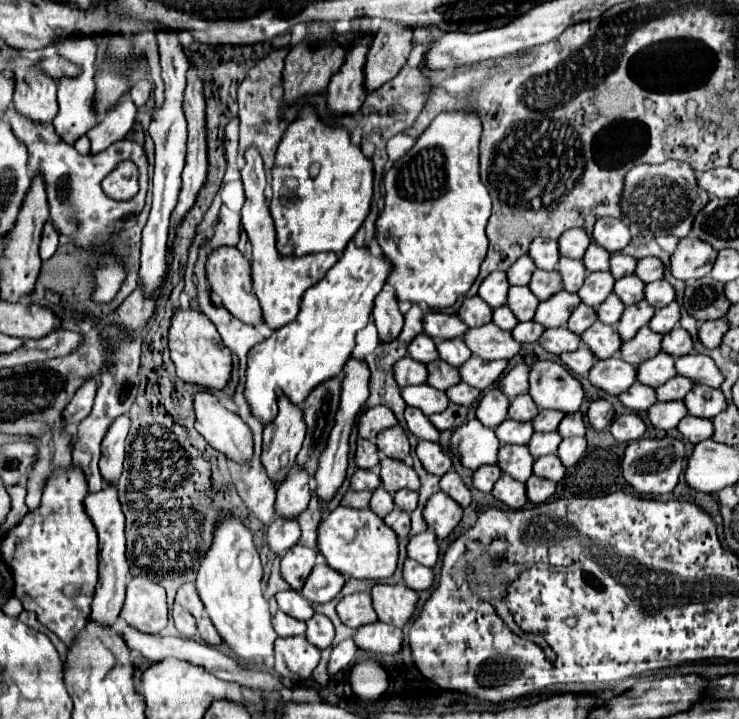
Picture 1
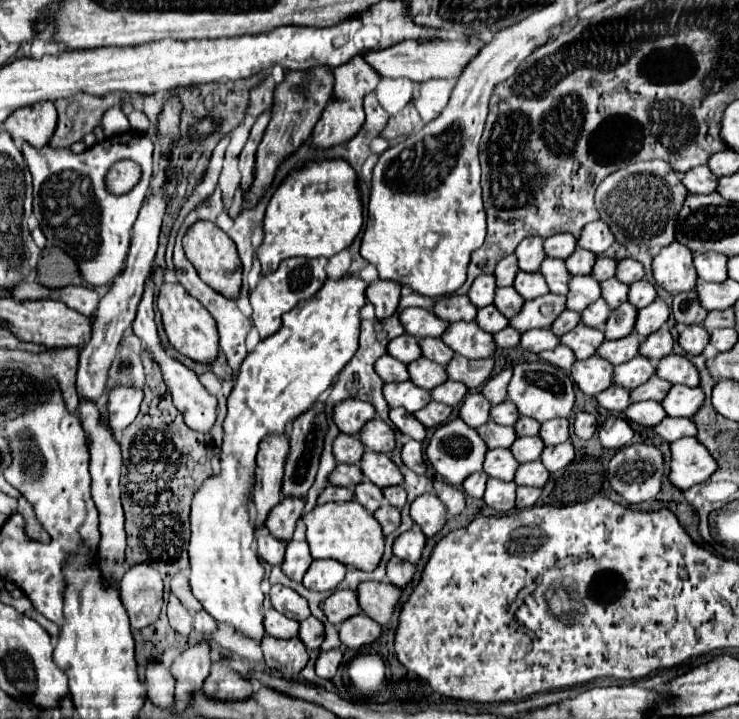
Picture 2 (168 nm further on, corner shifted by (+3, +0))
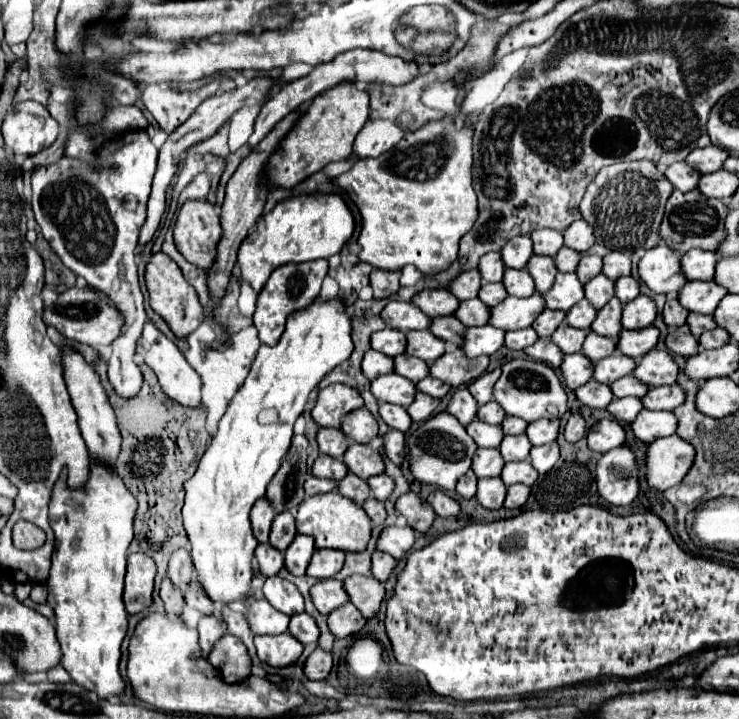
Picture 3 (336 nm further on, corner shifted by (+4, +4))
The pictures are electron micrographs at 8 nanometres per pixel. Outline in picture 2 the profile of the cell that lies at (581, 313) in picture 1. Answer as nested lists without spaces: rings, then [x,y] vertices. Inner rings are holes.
[[[565,309],[565,311],[559,315],[559,319],[555,321],[555,325],[551,325],[551,329],[553,329],[555,335],[561,337],[561,335],[565,335],[567,331],[575,329],[575,327],[579,325],[579,321],[581,321],[581,313],[575,313],[575,311]]]

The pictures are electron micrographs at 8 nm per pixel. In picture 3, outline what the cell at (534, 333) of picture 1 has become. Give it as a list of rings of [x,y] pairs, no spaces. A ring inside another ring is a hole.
[[[492,325],[482,327],[466,327],[466,333],[462,337],[462,353],[466,357],[478,357],[478,355],[492,355],[504,345],[504,331],[494,329]]]

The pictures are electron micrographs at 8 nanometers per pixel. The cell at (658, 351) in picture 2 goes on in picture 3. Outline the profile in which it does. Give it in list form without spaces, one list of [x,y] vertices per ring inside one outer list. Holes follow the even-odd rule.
[[[644,327],[644,329],[636,329],[636,331],[628,331],[622,329],[618,341],[616,341],[616,349],[632,359],[640,359],[644,357],[658,341],[658,329],[656,327]]]

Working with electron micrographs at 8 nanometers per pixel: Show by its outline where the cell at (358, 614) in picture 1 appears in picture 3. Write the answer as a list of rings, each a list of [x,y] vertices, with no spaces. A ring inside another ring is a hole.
[[[322,579],[322,581],[318,581],[310,589],[310,595],[312,595],[314,607],[322,615],[328,615],[330,611],[334,611],[336,607],[340,607],[340,605],[344,605],[348,601],[348,593],[344,591],[342,581],[338,581],[338,579]]]

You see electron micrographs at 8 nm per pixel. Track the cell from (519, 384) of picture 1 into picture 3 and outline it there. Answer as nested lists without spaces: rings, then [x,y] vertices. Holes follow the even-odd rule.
[[[494,369],[490,373],[484,373],[480,375],[474,383],[468,385],[468,391],[472,393],[472,397],[476,399],[478,405],[484,405],[492,399],[492,391],[494,391],[494,383],[498,381],[500,377],[500,369]]]

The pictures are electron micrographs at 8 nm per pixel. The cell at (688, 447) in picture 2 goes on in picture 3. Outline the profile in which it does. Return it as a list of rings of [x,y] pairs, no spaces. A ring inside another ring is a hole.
[[[678,435],[660,437],[646,449],[646,481],[652,489],[666,491],[678,485],[694,463],[694,449]]]

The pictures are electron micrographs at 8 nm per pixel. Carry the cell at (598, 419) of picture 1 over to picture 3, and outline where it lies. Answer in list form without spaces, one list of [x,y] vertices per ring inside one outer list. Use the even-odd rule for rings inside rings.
[[[572,415],[570,419],[568,419],[568,423],[566,423],[566,429],[564,429],[564,439],[568,441],[568,443],[576,443],[576,441],[580,441],[582,437],[584,437],[584,433],[586,433],[586,429],[584,429],[584,419],[582,419],[582,415]]]

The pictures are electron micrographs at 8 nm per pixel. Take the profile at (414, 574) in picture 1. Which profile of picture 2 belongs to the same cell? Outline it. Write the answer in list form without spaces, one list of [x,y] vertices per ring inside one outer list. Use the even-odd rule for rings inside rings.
[[[391,557],[391,561],[387,563],[389,581],[393,581],[393,585],[397,585],[401,589],[405,589],[413,581],[413,575],[415,575],[415,565],[413,563],[407,563],[399,557]]]

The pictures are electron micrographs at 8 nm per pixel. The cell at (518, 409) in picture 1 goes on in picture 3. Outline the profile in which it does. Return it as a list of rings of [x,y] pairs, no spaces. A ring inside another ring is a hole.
[[[490,401],[478,409],[478,419],[486,421],[486,423],[500,423],[504,417],[506,417],[506,413],[496,401]]]

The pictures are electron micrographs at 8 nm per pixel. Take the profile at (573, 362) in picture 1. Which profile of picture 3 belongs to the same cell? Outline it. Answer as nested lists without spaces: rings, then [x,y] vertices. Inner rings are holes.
[[[538,339],[534,345],[524,349],[526,355],[530,355],[536,361],[542,361],[546,365],[550,365],[552,369],[558,369],[558,365],[562,363],[562,351],[550,341],[550,339]]]

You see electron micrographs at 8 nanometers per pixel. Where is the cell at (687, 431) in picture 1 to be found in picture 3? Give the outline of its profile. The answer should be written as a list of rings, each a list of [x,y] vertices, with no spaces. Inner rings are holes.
[[[642,409],[638,417],[630,423],[634,437],[644,443],[650,443],[658,437],[674,435],[676,425],[678,421],[672,411],[648,411],[648,409]]]

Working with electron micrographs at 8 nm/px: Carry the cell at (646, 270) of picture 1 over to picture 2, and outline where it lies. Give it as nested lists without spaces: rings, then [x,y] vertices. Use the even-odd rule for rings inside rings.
[[[623,259],[623,261],[619,261],[619,265],[617,265],[617,275],[615,275],[615,277],[617,277],[619,281],[631,285],[631,283],[641,281],[641,279],[645,277],[645,267],[643,267],[639,261],[635,261],[635,259]]]

